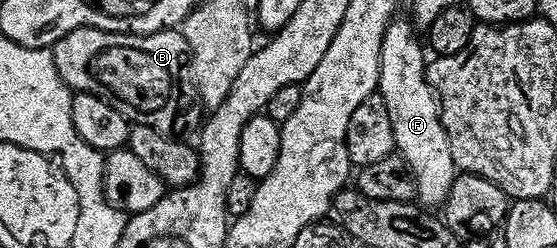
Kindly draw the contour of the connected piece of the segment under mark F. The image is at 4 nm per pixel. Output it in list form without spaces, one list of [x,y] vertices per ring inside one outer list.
[[[406,18],[391,20],[384,30],[384,42],[380,46],[377,95],[382,96],[384,106],[388,106],[394,146],[397,155],[402,156],[406,165],[410,167],[417,199],[426,206],[442,206],[448,198],[448,190],[452,190],[456,169],[452,158],[452,146],[448,146],[448,134],[442,125],[438,98],[426,81],[428,56],[424,51],[423,41],[422,44],[418,41],[414,31],[415,25]]]

